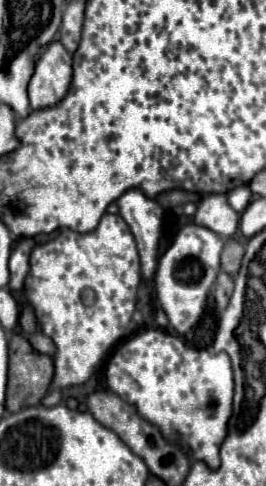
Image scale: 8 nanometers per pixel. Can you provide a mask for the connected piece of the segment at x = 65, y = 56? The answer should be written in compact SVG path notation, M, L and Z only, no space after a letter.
M51 43L35 65L29 83L31 109L45 109L57 105L71 85L71 53L59 43Z

